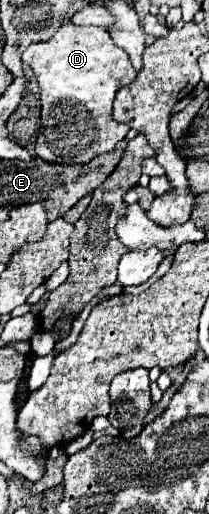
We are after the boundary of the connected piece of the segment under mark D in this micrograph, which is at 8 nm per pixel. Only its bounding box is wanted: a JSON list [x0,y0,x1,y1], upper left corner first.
[22,24,136,164]

